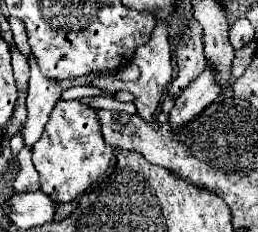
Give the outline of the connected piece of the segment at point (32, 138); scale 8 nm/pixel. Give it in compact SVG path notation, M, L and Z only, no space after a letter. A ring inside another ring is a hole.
M33 55L29 59L29 65L31 65L31 81L29 81L29 93L27 93L27 121L21 131L25 147L31 147L41 137L43 127L45 127L55 103L59 101L61 93L67 87L89 85L97 77L97 75L85 75L85 77L77 77L73 81L53 81L53 79L43 77Z

